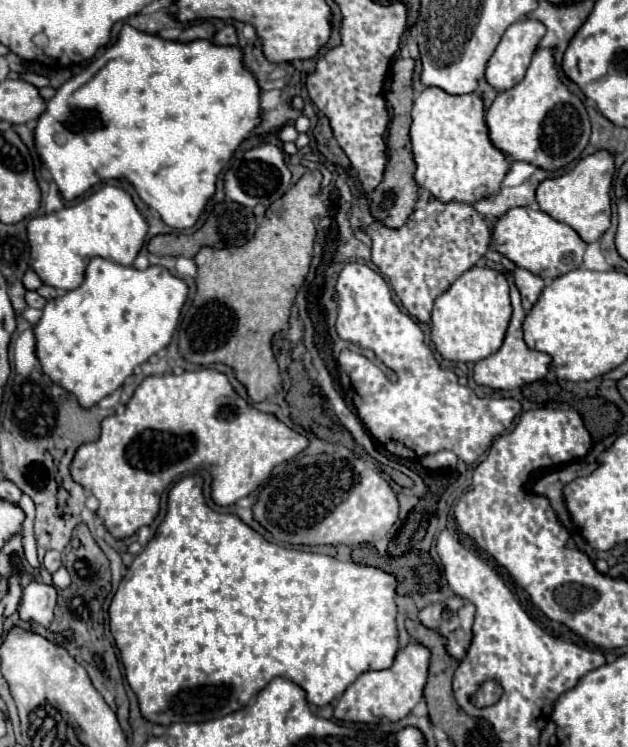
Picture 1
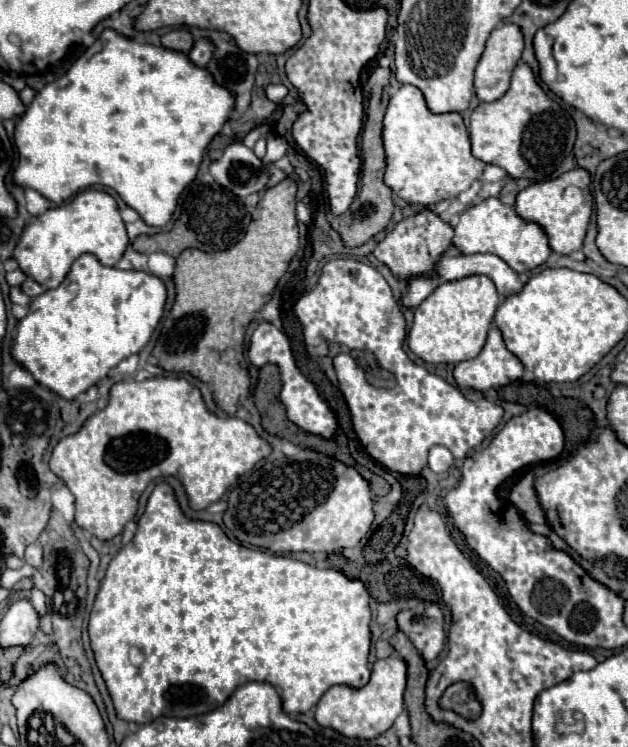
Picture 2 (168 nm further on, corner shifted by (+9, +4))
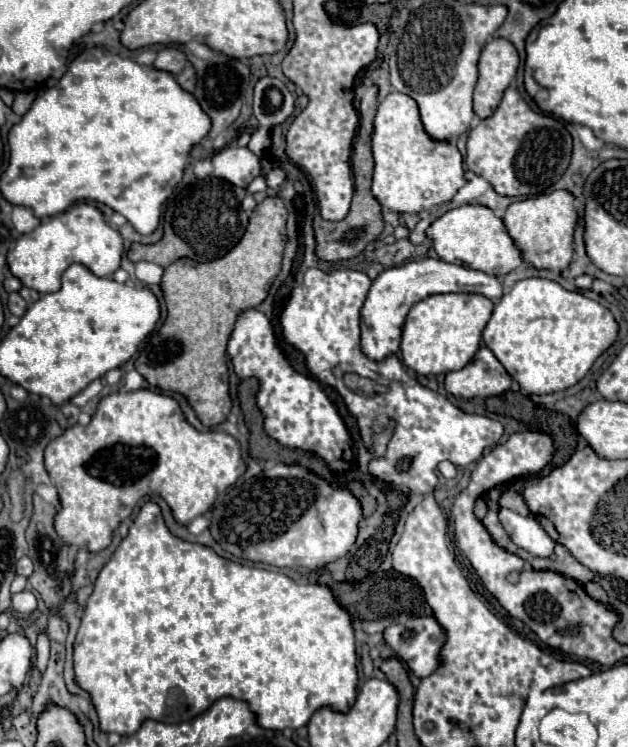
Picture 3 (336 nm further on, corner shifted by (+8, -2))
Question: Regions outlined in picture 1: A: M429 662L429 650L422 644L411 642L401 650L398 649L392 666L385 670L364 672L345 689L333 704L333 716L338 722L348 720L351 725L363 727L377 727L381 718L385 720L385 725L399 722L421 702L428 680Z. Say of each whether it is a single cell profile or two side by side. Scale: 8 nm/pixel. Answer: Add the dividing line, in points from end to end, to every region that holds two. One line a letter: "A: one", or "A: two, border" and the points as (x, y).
A: one

